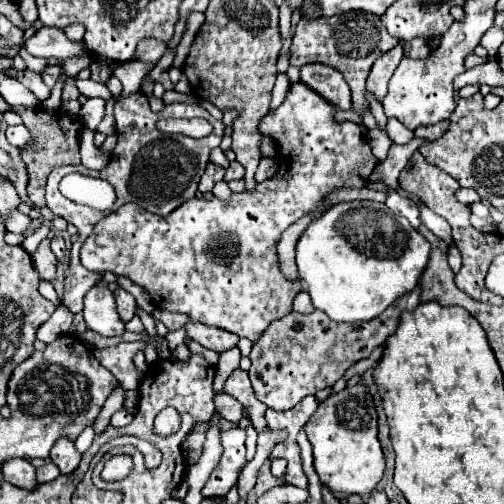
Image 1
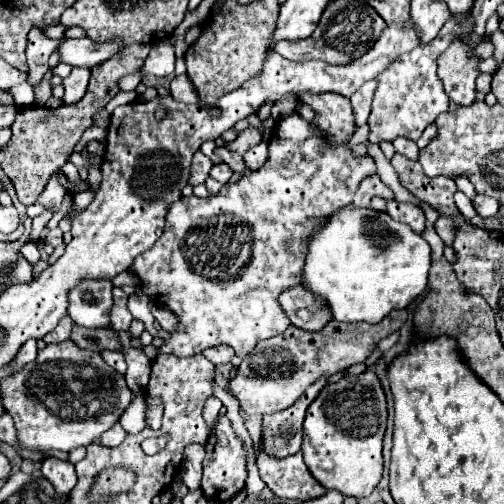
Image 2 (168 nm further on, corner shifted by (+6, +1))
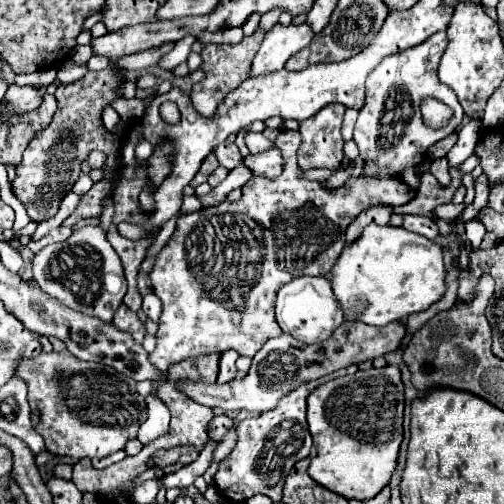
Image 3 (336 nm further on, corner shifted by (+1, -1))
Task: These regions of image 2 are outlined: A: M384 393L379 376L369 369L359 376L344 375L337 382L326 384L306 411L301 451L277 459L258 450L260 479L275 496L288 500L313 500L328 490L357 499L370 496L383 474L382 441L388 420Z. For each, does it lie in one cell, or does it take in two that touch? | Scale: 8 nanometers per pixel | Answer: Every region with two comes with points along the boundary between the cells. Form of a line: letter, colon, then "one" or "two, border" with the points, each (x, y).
A: two, border (301, 451), (302, 459), (307, 469), (327, 490)

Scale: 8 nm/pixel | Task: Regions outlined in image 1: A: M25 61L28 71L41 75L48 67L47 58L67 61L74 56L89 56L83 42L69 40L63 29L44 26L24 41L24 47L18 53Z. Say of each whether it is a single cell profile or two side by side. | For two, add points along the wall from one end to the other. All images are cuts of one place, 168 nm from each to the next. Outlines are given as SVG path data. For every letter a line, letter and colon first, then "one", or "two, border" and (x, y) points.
A: two, border (23, 48), (32, 55), (46, 58)

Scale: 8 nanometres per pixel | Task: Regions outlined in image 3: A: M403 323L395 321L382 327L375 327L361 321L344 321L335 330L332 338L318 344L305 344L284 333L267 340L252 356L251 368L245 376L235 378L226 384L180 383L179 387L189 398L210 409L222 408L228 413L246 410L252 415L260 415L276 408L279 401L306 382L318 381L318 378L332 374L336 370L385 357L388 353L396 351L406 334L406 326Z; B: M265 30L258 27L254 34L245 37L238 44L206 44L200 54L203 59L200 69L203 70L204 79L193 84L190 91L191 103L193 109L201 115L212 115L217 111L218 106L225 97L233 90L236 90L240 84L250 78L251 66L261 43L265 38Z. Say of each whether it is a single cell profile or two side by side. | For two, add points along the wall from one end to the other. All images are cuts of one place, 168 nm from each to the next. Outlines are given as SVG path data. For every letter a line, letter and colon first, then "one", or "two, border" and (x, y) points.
A: one
B: one

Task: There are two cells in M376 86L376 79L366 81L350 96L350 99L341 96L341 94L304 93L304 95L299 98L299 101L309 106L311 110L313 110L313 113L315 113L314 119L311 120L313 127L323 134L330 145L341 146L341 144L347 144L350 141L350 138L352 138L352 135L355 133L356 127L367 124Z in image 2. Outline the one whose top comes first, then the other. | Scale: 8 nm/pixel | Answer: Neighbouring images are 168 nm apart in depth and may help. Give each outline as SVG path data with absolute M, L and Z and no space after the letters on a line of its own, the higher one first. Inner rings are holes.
M376 79L366 81L360 88L358 88L358 90L356 90L356 92L354 92L354 94L352 94L352 96L350 96L354 125L356 125L356 127L367 124L376 86Z
M304 93L299 101L313 110L315 127L332 146L347 144L355 133L353 110L350 99L341 94Z

